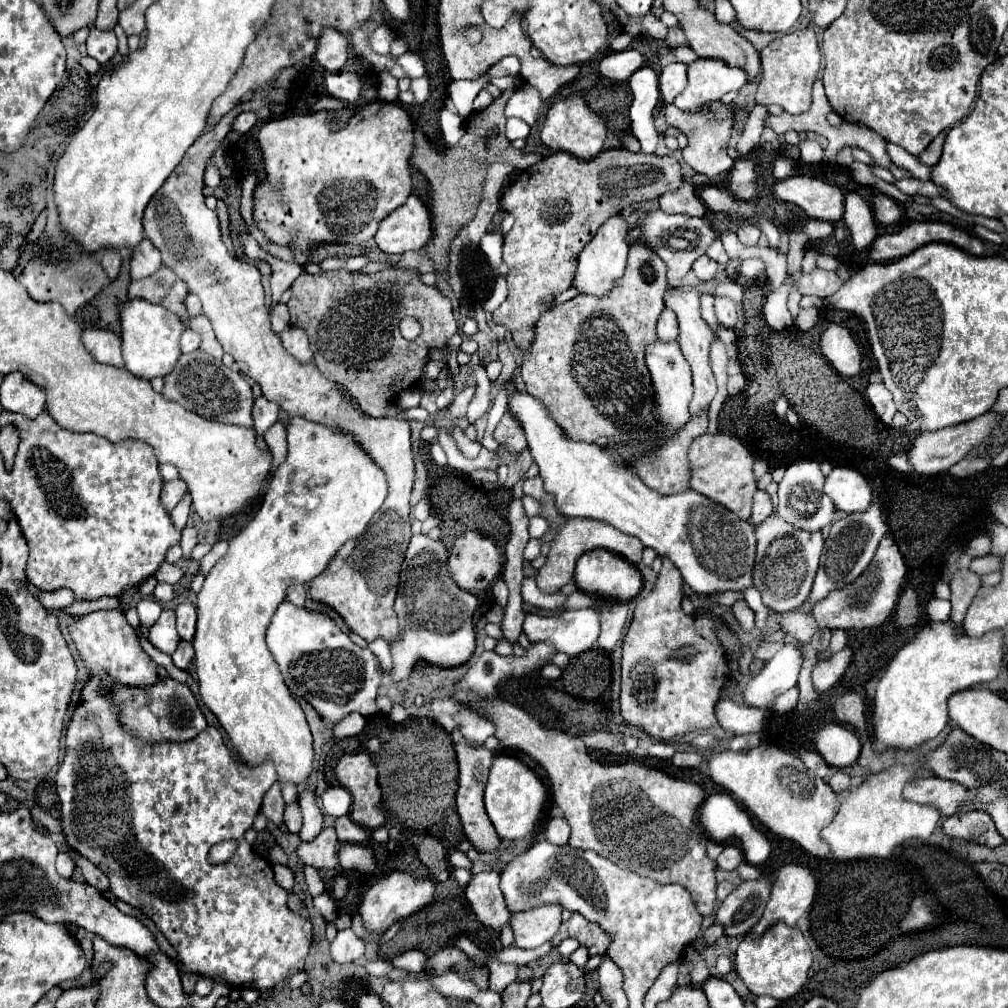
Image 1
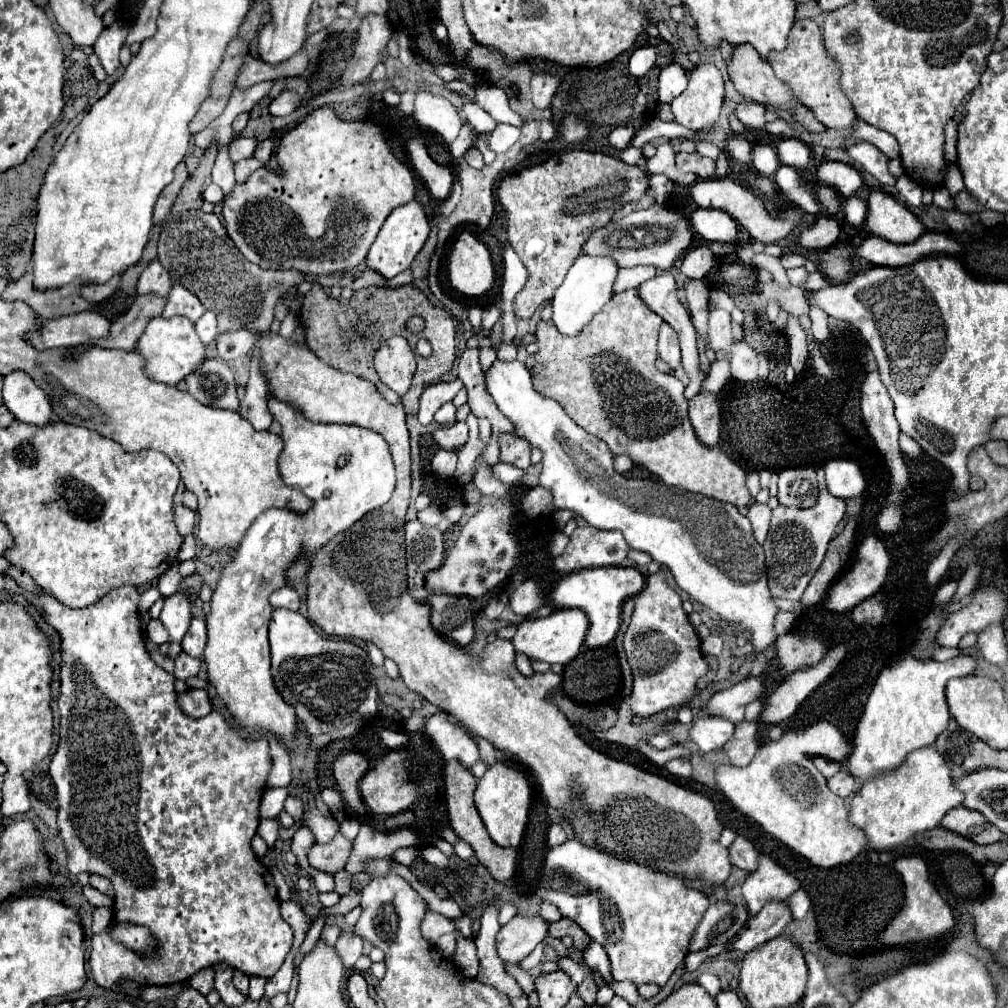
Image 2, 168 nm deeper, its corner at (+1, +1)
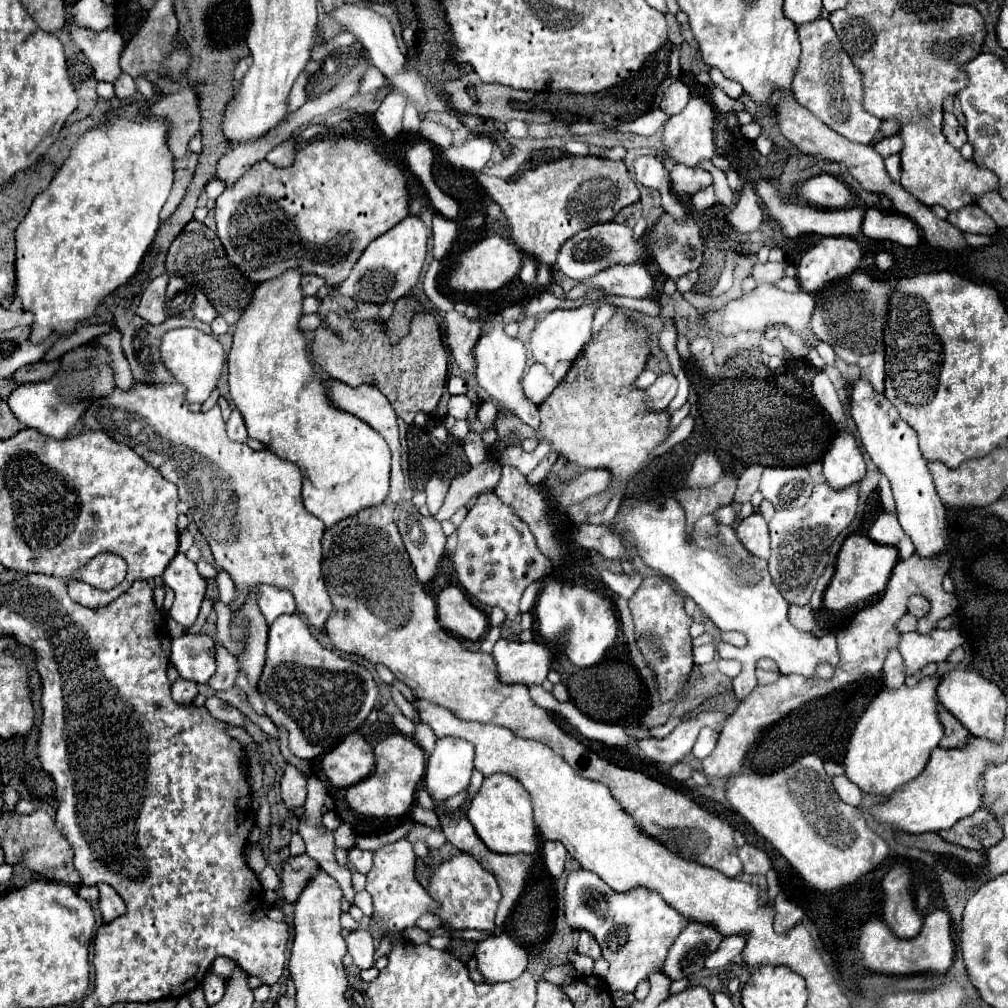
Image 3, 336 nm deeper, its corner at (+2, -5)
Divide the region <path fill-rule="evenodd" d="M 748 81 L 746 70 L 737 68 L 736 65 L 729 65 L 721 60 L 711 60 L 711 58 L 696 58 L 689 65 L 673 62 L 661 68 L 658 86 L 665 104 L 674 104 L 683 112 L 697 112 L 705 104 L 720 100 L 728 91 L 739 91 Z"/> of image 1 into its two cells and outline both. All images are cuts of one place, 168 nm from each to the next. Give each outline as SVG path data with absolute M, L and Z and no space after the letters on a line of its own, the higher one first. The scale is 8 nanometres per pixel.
M696 58L688 66L687 87L677 95L673 104L683 112L697 112L705 104L720 100L728 91L739 91L748 81L746 70L737 68L736 65L729 65L721 60L711 60L711 58Z
M673 62L661 68L658 86L665 104L673 104L677 95L687 87L688 66L685 63Z

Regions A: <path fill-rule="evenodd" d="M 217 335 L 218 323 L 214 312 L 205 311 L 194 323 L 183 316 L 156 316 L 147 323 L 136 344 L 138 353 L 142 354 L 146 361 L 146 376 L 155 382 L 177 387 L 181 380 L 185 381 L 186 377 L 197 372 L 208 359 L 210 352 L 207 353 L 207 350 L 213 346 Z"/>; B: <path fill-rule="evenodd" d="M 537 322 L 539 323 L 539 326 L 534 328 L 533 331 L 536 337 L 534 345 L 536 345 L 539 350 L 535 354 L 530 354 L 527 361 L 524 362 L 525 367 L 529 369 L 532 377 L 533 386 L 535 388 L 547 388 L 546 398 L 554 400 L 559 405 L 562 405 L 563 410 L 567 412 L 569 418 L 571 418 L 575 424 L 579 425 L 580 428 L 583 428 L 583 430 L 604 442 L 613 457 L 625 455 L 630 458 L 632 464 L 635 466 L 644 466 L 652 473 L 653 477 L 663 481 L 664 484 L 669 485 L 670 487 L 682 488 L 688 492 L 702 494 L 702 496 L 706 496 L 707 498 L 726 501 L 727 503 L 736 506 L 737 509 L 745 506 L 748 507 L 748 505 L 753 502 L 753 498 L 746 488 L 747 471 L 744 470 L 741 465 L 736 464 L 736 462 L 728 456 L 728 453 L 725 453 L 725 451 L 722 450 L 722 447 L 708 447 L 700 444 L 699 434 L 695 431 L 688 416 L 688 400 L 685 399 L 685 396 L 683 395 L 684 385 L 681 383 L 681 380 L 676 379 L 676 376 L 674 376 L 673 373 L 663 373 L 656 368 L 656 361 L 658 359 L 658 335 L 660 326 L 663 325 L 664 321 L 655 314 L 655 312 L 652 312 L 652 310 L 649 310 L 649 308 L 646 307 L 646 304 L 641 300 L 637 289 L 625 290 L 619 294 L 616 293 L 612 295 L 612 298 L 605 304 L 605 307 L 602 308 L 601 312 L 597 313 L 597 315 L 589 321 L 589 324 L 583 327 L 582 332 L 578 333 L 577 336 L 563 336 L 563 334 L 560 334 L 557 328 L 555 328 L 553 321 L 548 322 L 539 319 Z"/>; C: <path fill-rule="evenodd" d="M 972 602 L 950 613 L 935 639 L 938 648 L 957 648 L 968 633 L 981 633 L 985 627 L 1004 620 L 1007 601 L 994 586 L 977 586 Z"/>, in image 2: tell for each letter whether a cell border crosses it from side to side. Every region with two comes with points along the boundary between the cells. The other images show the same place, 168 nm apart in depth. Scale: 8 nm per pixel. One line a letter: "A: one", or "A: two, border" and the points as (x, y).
A: two, border (194, 322), (198, 338), (210, 346)
B: one
C: one

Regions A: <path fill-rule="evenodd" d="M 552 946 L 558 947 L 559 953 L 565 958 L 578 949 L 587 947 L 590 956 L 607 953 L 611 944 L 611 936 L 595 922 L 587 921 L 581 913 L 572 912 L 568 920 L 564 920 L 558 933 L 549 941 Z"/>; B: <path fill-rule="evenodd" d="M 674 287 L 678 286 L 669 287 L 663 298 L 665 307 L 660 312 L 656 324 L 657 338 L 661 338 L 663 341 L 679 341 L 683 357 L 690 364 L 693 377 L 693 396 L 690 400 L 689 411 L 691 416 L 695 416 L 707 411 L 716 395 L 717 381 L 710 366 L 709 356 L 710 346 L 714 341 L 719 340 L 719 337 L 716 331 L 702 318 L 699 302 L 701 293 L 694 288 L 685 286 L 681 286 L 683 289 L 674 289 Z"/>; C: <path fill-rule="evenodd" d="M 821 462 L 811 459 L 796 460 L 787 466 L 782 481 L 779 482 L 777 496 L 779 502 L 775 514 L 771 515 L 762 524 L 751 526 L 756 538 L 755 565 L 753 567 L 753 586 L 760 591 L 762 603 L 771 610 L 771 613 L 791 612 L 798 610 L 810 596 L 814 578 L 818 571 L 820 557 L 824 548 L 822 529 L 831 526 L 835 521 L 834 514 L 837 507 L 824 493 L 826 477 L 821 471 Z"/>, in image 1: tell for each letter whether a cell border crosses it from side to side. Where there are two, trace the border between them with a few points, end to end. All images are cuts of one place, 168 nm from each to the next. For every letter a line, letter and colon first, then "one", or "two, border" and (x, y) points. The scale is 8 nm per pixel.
A: two, border (581, 945), (575, 938), (566, 937), (558, 946)
B: two, border (665, 307), (677, 318), (677, 340)
C: two, border (775, 514), (798, 528), (819, 531)

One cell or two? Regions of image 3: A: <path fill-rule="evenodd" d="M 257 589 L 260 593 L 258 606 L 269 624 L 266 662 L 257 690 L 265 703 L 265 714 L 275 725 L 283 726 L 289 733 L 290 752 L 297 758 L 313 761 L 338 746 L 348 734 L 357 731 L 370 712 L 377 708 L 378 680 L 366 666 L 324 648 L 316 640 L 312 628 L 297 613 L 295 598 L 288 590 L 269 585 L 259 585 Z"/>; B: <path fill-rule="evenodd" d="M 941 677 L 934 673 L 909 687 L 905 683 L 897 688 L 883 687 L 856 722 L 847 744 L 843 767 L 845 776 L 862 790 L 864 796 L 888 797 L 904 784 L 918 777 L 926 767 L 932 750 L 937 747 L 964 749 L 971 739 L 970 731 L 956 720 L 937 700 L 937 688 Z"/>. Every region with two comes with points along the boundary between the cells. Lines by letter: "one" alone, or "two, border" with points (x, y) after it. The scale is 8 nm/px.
A: two, border (296, 613), (282, 613), (269, 625)
B: two, border (940, 704), (938, 714), (943, 726), (943, 734), (939, 740), (939, 746)

